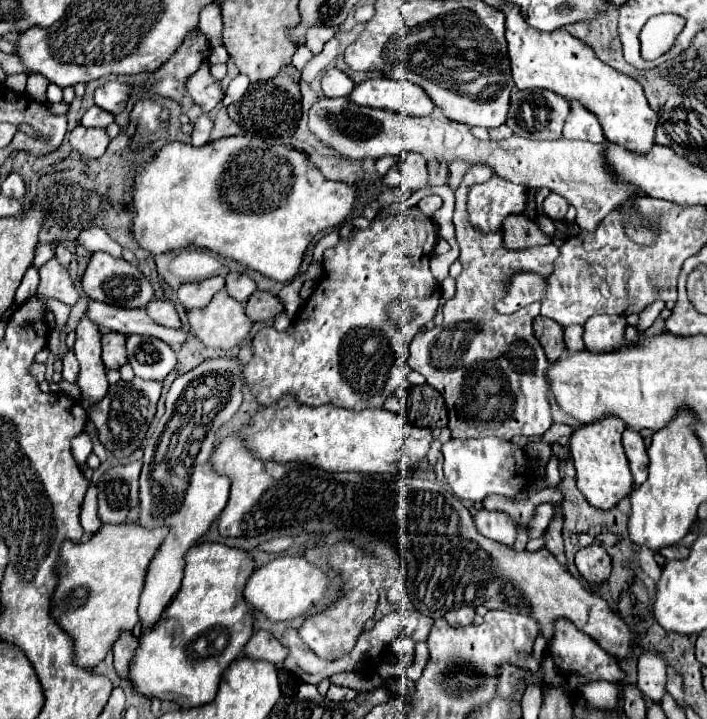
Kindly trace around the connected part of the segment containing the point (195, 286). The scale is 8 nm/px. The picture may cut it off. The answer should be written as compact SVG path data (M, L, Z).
M213 276L203 282L193 282L193 284L181 284L177 290L177 298L183 304L183 308L205 308L211 298L225 286L223 276Z

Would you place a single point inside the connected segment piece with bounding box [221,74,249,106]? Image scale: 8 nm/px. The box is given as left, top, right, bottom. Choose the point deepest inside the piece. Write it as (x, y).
(238, 85)

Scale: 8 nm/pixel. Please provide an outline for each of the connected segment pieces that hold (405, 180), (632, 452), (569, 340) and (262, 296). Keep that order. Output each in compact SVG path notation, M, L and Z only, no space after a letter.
M405 152L405 156L383 176L383 184L407 188L407 190L429 188L429 184L427 184L427 160L423 158L423 154Z
M627 428L623 432L623 448L625 448L625 456L627 456L629 466L631 466L635 486L639 486L647 480L647 464L649 464L647 450L645 450L641 434Z
M567 326L565 328L565 346L567 352L577 352L583 350L583 326Z
M259 290L251 294L245 306L245 314L251 318L251 322L267 322L275 318L279 312L283 312L279 298L269 292L259 292Z

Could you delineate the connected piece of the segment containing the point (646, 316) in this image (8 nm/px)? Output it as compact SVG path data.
M655 302L655 304L651 304L649 308L645 308L645 310L639 314L639 326L637 326L637 330L639 330L639 332L645 332L645 330L659 318L659 314L661 314L663 308L665 308L663 302Z

